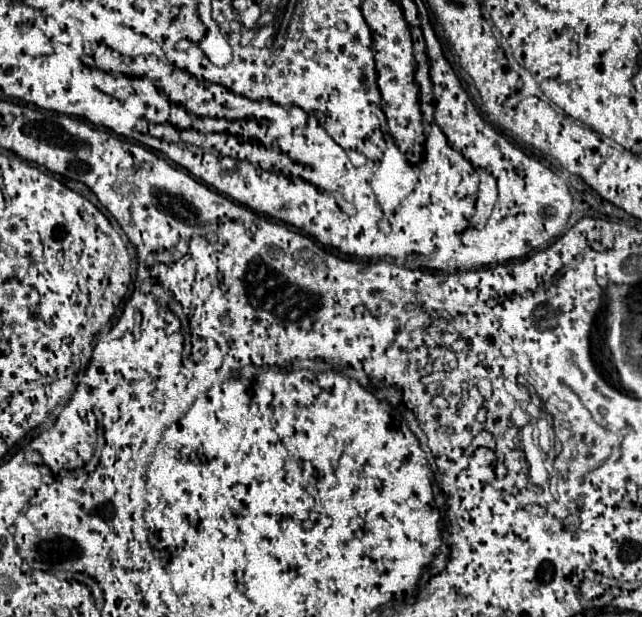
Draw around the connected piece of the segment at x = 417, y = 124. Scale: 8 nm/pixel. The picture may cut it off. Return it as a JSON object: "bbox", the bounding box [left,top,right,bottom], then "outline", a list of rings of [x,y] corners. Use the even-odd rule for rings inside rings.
{"bbox":[373,26,421,164],"outline":[[[397,26],[397,46],[383,44],[381,36],[373,34],[375,46],[375,66],[377,66],[377,84],[383,96],[383,110],[389,124],[389,134],[393,136],[397,148],[405,154],[409,164],[421,160],[421,110],[419,110],[419,86],[415,82],[415,58],[413,42],[407,26]]]}

